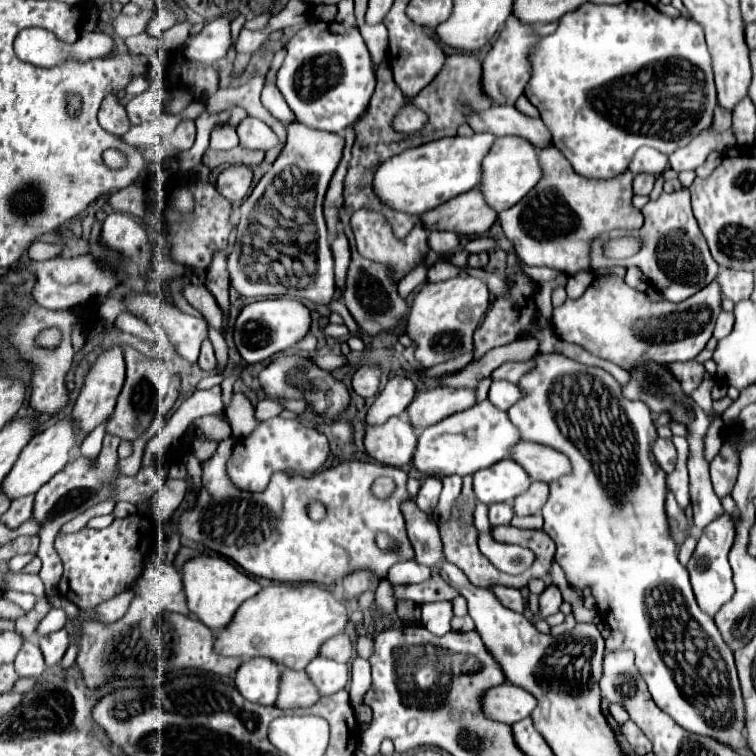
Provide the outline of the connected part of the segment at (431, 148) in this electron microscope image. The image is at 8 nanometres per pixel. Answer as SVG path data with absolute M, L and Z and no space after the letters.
M474 133L472 137L444 137L434 143L408 149L378 167L374 189L388 207L412 215L422 215L480 185L482 159L488 155L494 141L496 135L492 133Z

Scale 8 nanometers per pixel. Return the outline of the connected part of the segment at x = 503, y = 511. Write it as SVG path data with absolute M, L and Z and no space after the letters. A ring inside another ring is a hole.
M494 503L490 507L490 525L510 523L512 517L514 517L514 509L510 503Z

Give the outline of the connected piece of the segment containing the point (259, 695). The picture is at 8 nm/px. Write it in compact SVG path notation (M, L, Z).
M268 657L248 659L236 671L236 687L244 699L260 705L274 705L280 687L280 665Z

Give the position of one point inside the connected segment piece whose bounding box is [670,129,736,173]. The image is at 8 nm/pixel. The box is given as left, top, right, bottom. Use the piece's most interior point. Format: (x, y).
(689, 158)

